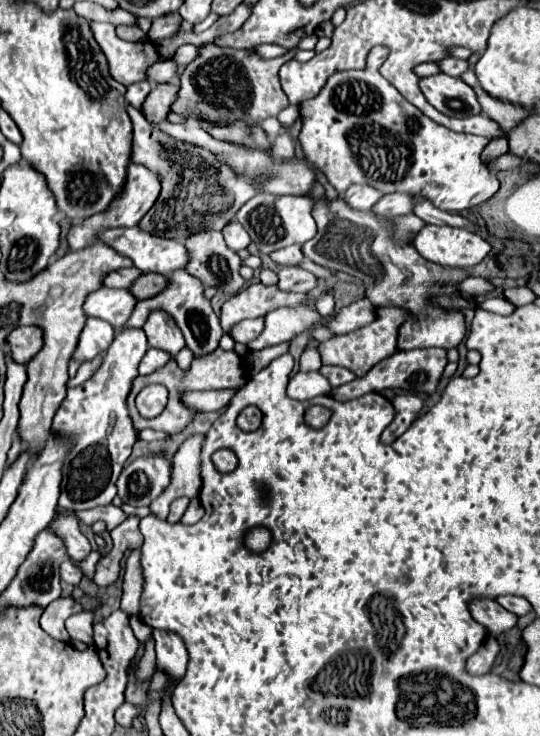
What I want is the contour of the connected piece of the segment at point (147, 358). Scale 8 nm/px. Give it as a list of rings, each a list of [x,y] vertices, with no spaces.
[[[150,348],[150,350],[144,354],[142,362],[140,362],[140,375],[151,374],[164,366],[168,360],[170,360],[170,356],[168,356],[166,352],[162,352],[162,350],[158,350],[158,348]]]

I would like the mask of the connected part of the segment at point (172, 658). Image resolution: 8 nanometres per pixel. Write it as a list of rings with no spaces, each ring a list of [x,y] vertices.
[[[154,630],[154,644],[156,644],[156,658],[158,666],[172,676],[174,684],[186,674],[188,664],[188,652],[178,634],[166,632],[166,630]]]

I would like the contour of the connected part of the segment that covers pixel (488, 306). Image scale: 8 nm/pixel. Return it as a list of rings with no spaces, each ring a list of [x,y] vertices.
[[[490,296],[490,298],[486,298],[482,304],[480,304],[484,310],[490,310],[490,312],[496,312],[496,314],[502,314],[502,316],[508,316],[508,314],[512,314],[514,312],[514,308],[516,306],[512,306],[506,298],[494,298],[494,296]]]

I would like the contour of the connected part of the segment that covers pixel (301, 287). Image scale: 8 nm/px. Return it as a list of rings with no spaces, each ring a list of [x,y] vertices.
[[[284,266],[280,272],[278,272],[278,284],[276,284],[280,290],[284,292],[308,292],[316,286],[316,276],[298,268],[298,266]]]

